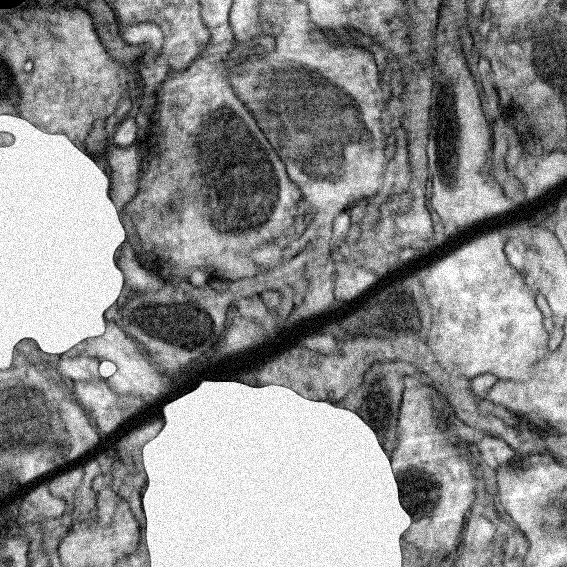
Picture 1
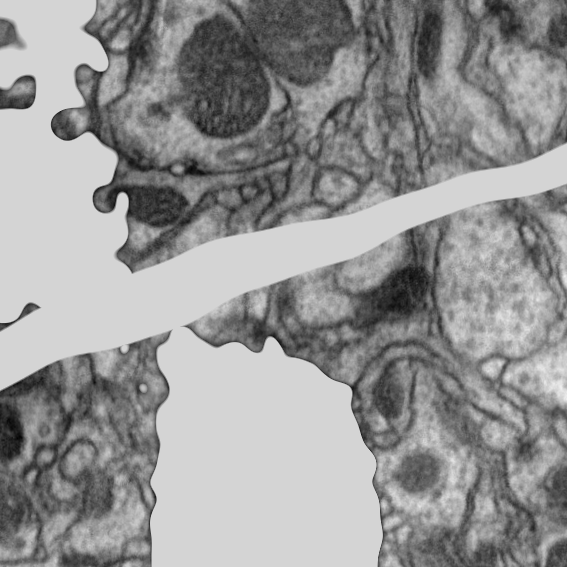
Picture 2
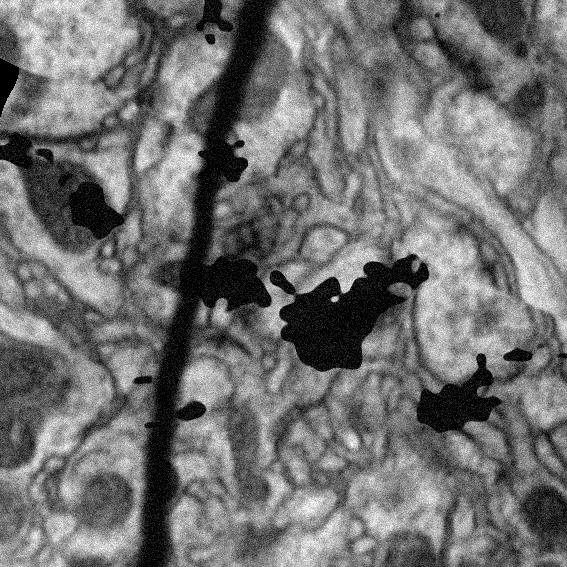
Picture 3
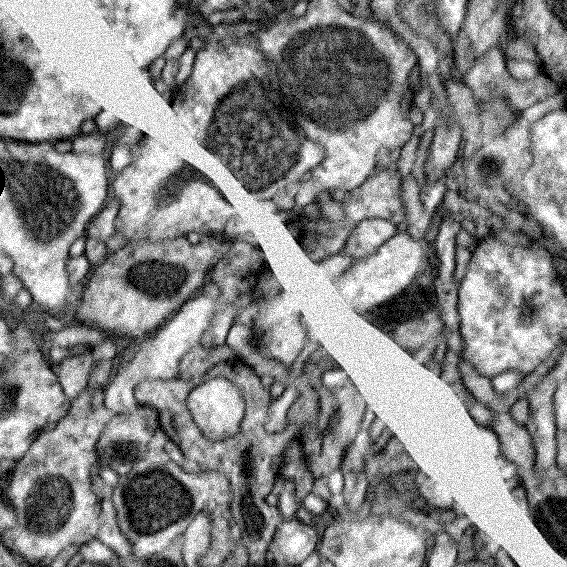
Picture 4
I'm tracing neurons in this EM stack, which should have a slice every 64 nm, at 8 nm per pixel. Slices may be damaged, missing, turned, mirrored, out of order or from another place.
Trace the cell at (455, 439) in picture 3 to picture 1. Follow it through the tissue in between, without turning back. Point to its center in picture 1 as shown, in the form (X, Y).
(496, 452)

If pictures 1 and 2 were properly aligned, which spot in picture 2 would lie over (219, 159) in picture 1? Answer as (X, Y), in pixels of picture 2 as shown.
(212, 68)

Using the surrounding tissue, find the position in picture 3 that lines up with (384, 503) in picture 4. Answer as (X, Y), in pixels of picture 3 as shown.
(406, 458)

